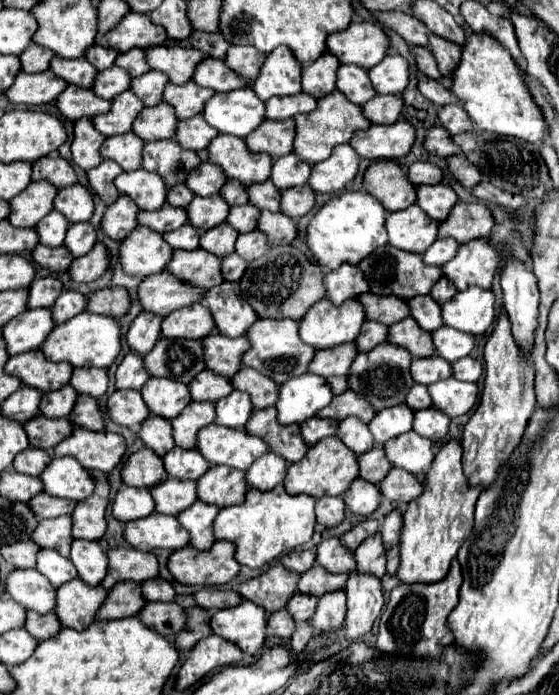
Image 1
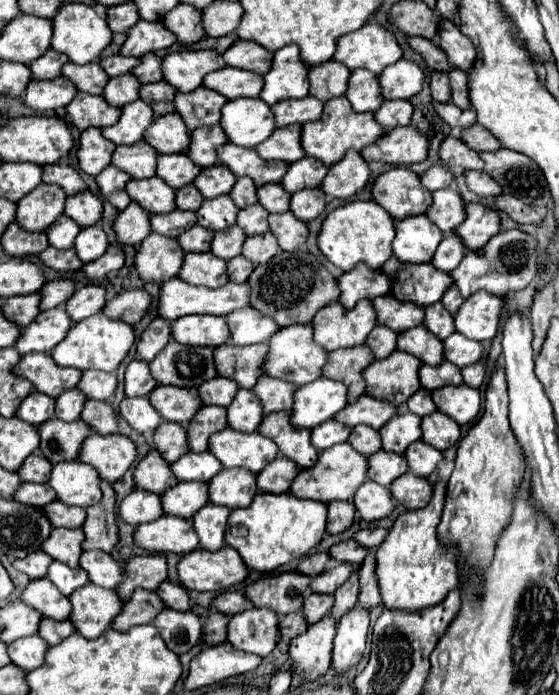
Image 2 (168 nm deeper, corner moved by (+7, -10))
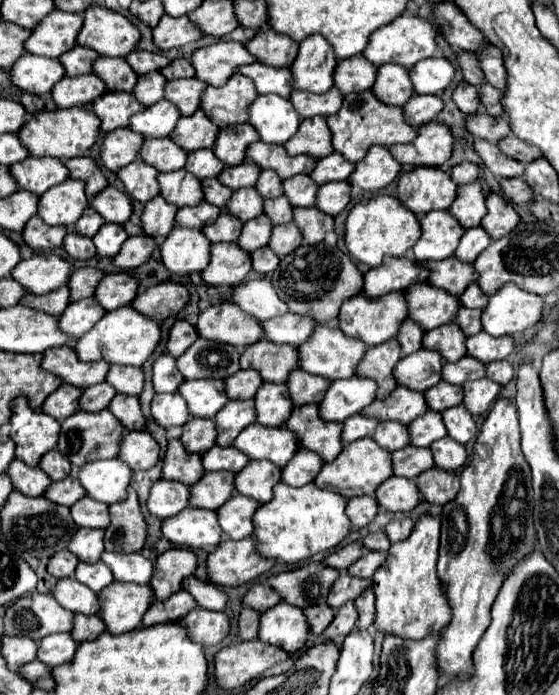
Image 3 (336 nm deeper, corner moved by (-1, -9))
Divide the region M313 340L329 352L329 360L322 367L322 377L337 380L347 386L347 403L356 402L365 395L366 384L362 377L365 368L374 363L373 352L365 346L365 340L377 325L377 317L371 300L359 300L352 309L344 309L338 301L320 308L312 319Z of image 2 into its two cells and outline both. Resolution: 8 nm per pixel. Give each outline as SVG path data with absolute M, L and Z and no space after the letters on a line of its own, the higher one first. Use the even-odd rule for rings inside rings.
M359 300L352 309L344 309L338 301L320 308L312 319L313 340L329 353L341 348L365 345L365 340L377 325L377 317L371 300Z
M365 345L332 351L325 367L322 367L322 377L342 382L347 386L347 403L356 402L358 397L365 395L362 373L370 363L374 363L374 359L373 352Z

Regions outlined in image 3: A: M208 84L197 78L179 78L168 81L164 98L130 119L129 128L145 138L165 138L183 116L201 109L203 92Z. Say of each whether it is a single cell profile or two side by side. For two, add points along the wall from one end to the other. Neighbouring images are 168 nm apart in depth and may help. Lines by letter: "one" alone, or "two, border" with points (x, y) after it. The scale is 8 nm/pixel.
A: two, border (164, 98), (171, 101), (182, 116)

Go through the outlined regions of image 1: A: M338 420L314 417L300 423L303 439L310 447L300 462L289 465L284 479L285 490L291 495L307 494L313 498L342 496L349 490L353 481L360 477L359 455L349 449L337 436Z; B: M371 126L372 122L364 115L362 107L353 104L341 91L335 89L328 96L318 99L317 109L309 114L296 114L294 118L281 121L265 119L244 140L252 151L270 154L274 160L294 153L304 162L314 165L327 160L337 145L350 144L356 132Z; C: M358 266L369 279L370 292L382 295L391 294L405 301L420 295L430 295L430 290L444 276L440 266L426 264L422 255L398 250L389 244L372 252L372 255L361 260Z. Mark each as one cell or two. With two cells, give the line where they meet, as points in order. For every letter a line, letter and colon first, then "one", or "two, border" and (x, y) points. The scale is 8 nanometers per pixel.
A: two, border (336, 435), (333, 434), (321, 438), (310, 447)
B: two, border (294, 118), (295, 136), (293, 138), (293, 152)
C: one

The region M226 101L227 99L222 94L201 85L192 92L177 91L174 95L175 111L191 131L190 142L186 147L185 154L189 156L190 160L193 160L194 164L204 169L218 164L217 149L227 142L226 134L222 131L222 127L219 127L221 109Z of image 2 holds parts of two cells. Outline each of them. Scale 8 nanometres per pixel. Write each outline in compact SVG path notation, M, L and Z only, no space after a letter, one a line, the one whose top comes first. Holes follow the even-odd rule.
M201 85L192 92L177 91L174 95L175 111L190 131L219 123L221 109L226 101L222 94Z
M219 123L196 128L190 132L190 142L185 154L194 164L205 169L218 164L217 149L225 142L227 136Z

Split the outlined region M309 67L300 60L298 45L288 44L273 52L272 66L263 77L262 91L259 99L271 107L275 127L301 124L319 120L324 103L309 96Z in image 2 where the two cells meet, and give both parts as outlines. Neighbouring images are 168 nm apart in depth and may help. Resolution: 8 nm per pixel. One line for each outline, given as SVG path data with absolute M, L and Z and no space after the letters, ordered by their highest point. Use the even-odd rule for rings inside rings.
M288 44L273 52L272 66L263 77L259 99L270 107L277 102L309 95L309 67L300 60L298 45Z
M313 96L299 99L288 99L277 102L271 107L275 127L301 124L319 120L324 103Z

